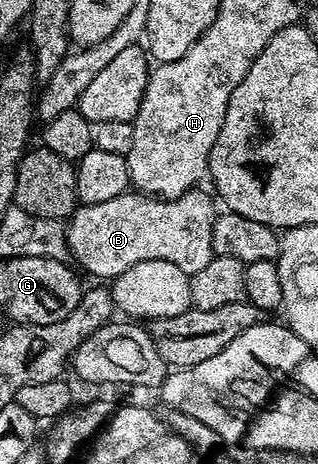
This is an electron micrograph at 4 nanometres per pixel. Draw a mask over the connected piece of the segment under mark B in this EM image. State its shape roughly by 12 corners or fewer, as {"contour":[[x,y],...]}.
{"contour":[[130,190],[81,204],[67,243],[105,282],[148,260],[214,257],[212,195]]}

